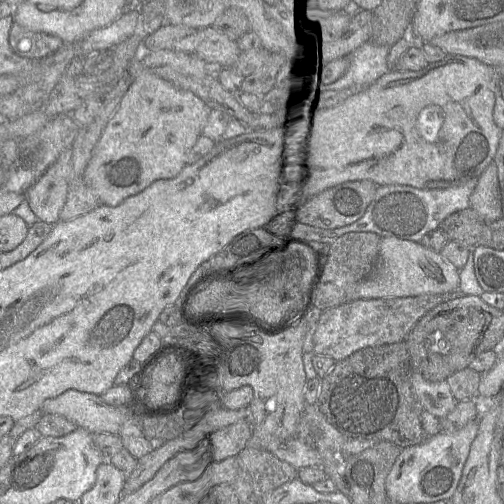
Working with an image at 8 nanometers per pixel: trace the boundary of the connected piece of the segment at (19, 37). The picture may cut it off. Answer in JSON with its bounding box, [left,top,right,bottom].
[9,22,64,60]

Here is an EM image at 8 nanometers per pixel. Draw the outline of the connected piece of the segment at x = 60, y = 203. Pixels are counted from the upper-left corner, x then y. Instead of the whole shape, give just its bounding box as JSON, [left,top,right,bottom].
[27,147,72,224]

